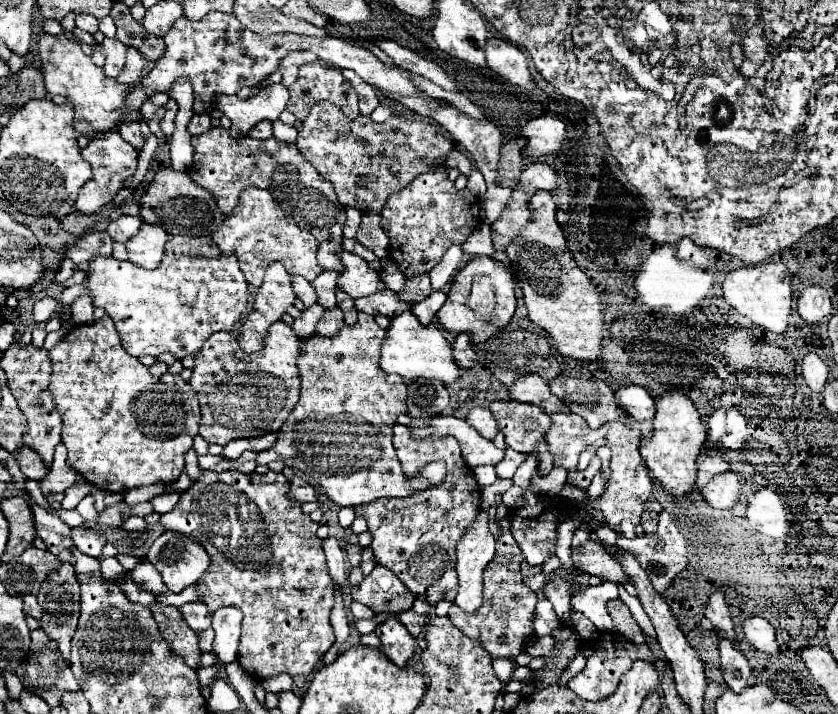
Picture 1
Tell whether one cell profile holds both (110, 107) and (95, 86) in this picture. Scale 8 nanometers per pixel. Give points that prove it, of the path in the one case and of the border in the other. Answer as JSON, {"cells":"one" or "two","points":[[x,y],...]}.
{"cells":"one","points":[[97,97]]}

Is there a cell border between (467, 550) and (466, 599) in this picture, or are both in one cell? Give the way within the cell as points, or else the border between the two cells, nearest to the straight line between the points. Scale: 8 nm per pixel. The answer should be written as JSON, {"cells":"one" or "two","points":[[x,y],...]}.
{"cells":"one","points":[[470,574]]}

